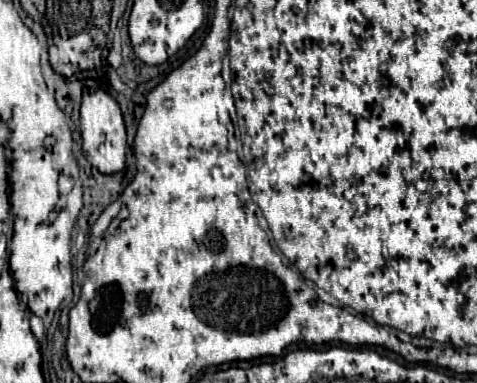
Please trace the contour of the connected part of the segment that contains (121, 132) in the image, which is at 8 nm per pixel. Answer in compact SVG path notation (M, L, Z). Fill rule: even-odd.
M97 90L93 94L85 94L81 102L81 136L83 136L83 152L87 162L97 168L101 174L115 174L125 168L125 122L121 118L121 108L117 100L107 90Z

